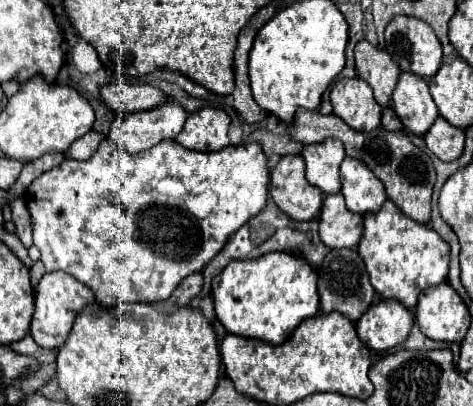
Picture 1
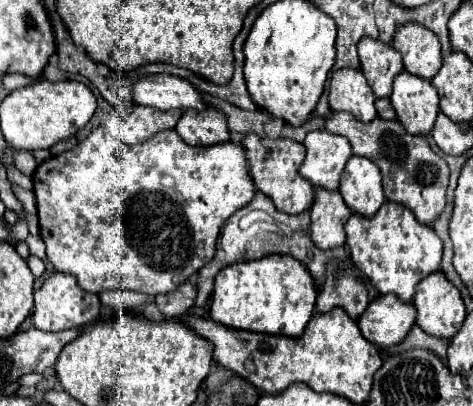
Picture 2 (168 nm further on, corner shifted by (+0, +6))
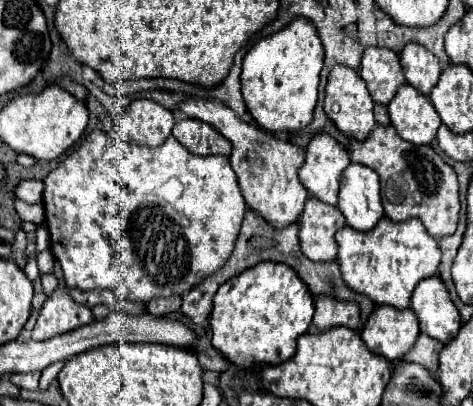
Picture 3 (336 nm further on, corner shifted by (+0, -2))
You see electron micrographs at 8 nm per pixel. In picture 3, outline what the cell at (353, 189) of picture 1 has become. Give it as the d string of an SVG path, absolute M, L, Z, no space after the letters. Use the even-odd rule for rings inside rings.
M352 162L340 180L340 212L354 230L372 230L384 216L380 180L372 168Z

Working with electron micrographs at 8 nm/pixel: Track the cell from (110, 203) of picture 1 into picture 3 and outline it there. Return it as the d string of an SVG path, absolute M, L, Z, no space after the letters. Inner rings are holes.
M94 130L92 134L86 136L86 140L80 144L76 152L72 152L56 170L52 170L46 178L46 202L44 202L44 212L46 212L46 222L52 238L52 252L58 258L62 272L64 272L64 282L70 288L80 288L80 290L92 290L92 288L108 288L112 290L118 298L124 300L140 300L148 302L152 298L160 296L174 296L174 294L184 294L204 282L208 276L212 276L216 270L220 270L236 244L238 232L240 232L240 222L246 212L246 204L242 198L242 190L238 186L236 174L232 172L228 158L224 156L196 156L188 152L176 138L168 138L162 146L148 148L148 146L136 146L128 142L120 142L112 138L108 132Z

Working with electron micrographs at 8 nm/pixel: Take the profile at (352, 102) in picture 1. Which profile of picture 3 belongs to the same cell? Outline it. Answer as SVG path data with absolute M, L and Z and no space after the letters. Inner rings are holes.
M334 66L328 74L324 110L326 110L328 118L336 124L336 128L354 140L364 140L376 126L372 108L374 108L374 102L370 98L370 92L368 92L362 76L358 74L358 70L348 68L348 66Z

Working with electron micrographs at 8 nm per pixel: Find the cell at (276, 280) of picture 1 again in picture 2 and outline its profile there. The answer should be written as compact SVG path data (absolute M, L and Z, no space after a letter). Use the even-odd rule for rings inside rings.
M268 254L260 260L238 262L218 272L210 316L230 328L278 336L300 336L314 314L316 294L314 278L304 264L288 254Z

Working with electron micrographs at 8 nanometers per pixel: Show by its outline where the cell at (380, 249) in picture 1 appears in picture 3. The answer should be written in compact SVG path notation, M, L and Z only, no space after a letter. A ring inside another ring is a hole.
M382 218L376 228L368 232L356 232L352 226L344 226L336 232L336 244L338 264L346 286L368 296L376 304L388 304L394 308L408 308L418 280L436 274L440 264L438 240L428 236L420 220L392 222Z

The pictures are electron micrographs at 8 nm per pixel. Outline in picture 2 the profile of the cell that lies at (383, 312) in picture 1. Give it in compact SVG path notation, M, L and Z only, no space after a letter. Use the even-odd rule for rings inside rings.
M392 294L378 296L358 318L358 326L366 340L380 348L394 346L404 340L416 322L414 304L402 302Z

